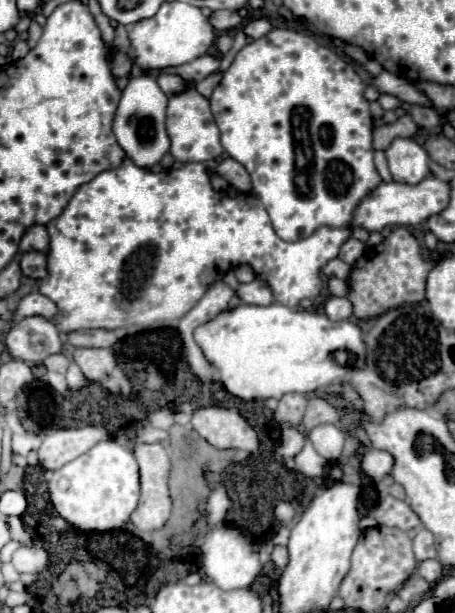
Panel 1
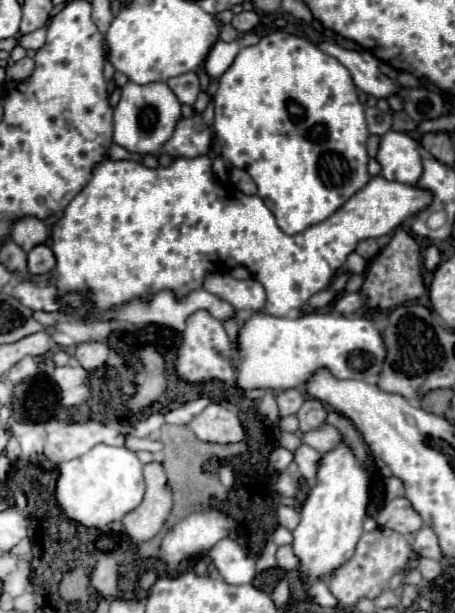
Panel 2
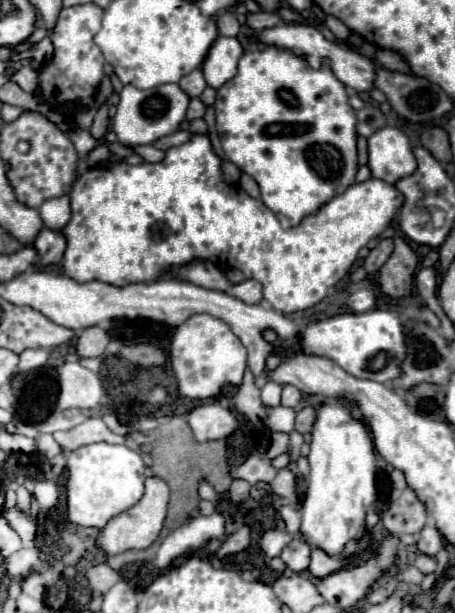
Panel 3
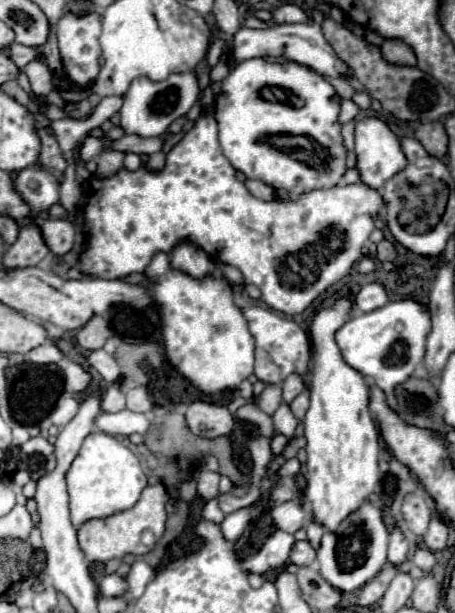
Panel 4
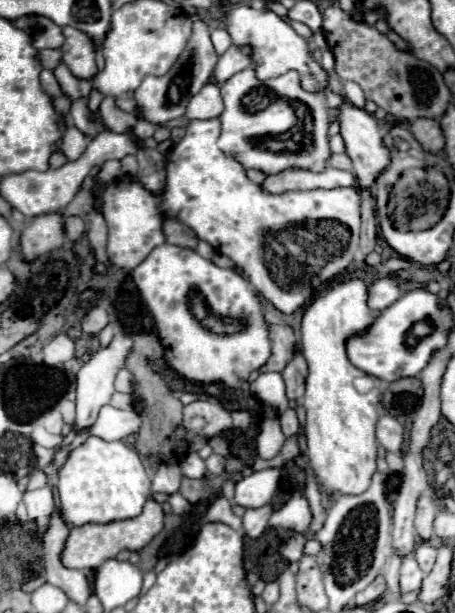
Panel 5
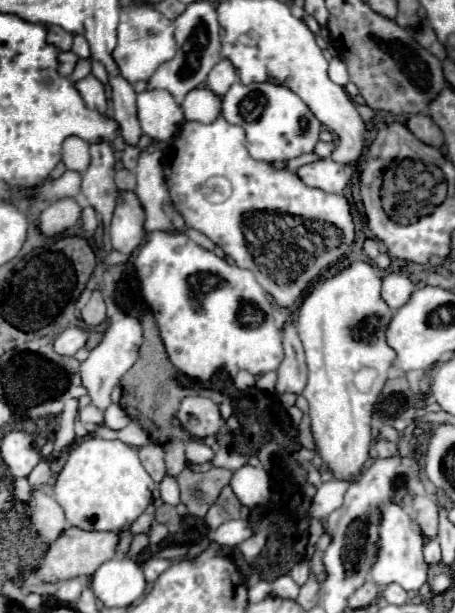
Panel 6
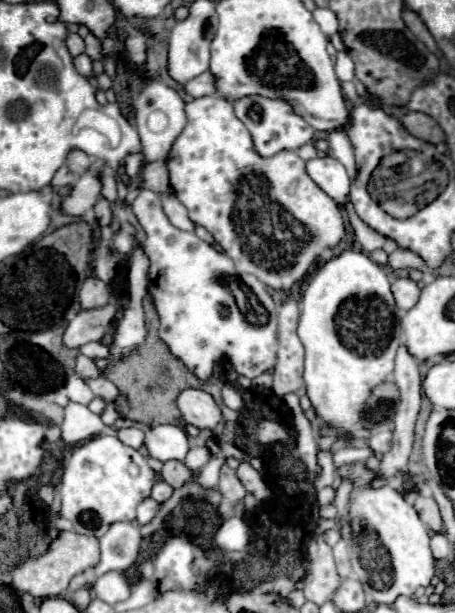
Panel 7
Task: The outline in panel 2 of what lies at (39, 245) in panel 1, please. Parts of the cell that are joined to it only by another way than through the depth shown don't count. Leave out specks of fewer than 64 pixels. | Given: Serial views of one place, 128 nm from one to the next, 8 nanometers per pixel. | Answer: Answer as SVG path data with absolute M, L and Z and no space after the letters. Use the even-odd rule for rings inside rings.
M24 216L20 220L14 220L14 224L10 228L10 238L20 248L26 248L24 252L30 252L34 246L48 240L48 228L42 220L32 218L32 216Z

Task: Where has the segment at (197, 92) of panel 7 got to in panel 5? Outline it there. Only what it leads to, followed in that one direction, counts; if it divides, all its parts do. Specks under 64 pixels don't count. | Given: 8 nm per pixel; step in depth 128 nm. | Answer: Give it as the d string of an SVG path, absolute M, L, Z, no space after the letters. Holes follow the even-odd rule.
M230 46L222 56L220 56L220 60L218 60L218 64L216 64L216 68L214 68L214 78L216 78L216 82L224 82L224 80L228 80L228 78L232 78L236 72L240 72L240 70L244 70L244 68L250 68L252 66L252 62L250 62L250 50L248 48L244 48L244 50L240 50L238 46Z

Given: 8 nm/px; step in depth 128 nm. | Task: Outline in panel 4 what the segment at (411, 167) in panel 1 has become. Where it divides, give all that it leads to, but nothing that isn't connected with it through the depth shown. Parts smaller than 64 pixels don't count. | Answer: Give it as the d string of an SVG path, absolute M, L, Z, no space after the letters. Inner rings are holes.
M364 116L354 122L354 152L356 152L356 170L360 172L360 182L368 184L372 190L380 190L386 180L390 180L396 172L400 172L406 166L406 156L400 148L400 142L396 136L390 132L390 128L374 118L374 116Z

